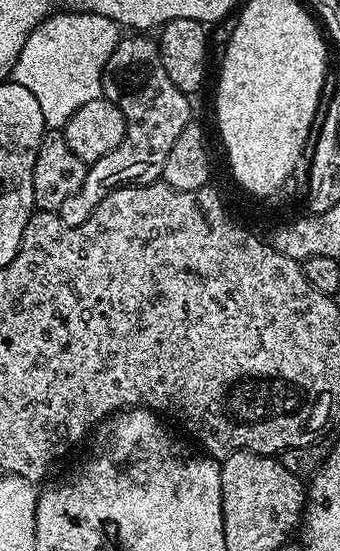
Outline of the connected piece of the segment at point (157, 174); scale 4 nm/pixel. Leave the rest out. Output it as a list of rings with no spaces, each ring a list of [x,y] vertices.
[[[124,36],[114,48],[110,60],[106,60],[104,69],[103,97],[113,101],[120,107],[126,132],[122,136],[122,144],[109,154],[104,154],[96,162],[89,165],[86,180],[82,180],[82,188],[65,200],[58,211],[62,224],[77,226],[86,224],[86,220],[119,186],[145,186],[151,182],[161,181],[166,168],[166,156],[170,156],[170,148],[174,148],[174,140],[182,136],[182,128],[193,121],[192,106],[189,95],[184,94],[166,76],[166,68],[162,68],[160,48],[148,36]]]

